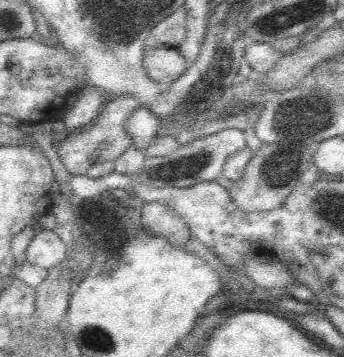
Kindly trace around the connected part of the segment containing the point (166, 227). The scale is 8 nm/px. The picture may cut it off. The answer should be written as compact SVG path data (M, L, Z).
M162 201L148 203L140 211L142 211L142 215L140 215L142 227L148 233L168 237L168 241L172 245L184 245L186 241L192 239L190 227L184 223L184 219L170 205L164 205Z

